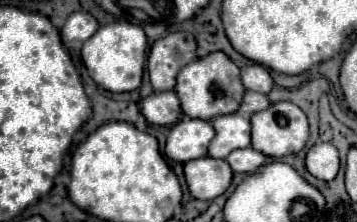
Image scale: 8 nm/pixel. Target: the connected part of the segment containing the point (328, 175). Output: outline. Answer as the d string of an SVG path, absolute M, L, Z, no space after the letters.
M319 141L307 151L305 165L313 177L321 181L331 181L339 171L339 153L331 143Z

